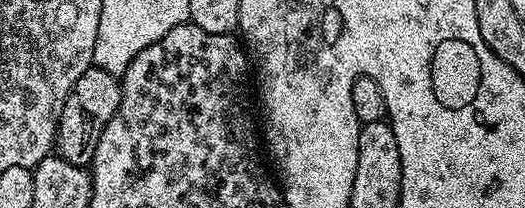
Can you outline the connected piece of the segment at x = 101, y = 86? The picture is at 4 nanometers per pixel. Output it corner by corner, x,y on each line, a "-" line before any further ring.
91,66
76,78
76,86
68,94
64,102
64,110
60,110
58,128
54,132
54,148
57,155
63,156
68,162
89,165
90,159
96,154
96,142
100,142
100,134
104,134
104,126
116,114
122,97
122,85
119,77
108,70

